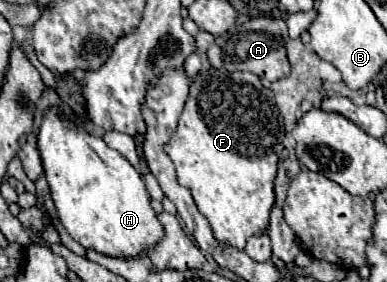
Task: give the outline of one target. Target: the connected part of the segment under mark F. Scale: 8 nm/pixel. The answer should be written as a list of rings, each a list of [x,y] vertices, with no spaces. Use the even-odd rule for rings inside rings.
[[[203,67],[191,83],[191,91],[183,113],[179,115],[179,125],[165,145],[165,153],[175,165],[179,185],[187,187],[199,207],[207,217],[217,241],[245,249],[245,239],[255,233],[263,233],[269,225],[269,213],[275,203],[273,179],[277,173],[277,153],[275,147],[281,143],[283,123],[279,109],[275,105],[271,89],[263,87],[261,79],[249,71],[229,73],[227,69]]]

